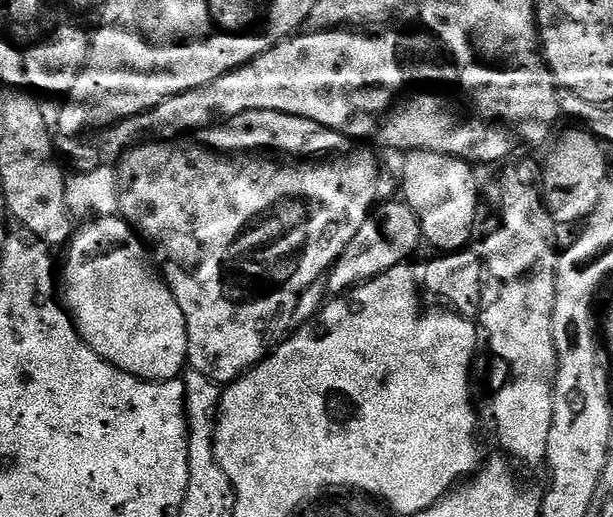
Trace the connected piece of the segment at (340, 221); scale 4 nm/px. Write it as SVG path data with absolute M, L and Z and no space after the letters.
M256 110L243 112L239 116L209 127L208 130L190 133L180 140L149 140L144 144L126 149L122 153L125 155L122 156L121 163L116 163L115 166L117 179L121 182L119 214L151 247L156 265L165 283L171 288L179 308L183 308L183 320L187 320L188 365L191 369L195 372L203 372L207 380L218 384L228 384L240 378L252 366L259 365L264 358L269 357L278 343L290 333L294 325L293 313L297 310L297 301L302 301L308 286L322 281L328 275L329 267L336 262L343 248L351 244L355 232L363 228L363 224L368 220L378 201L377 158L371 151L364 148L369 149L352 138L321 126L318 122L283 112Z

